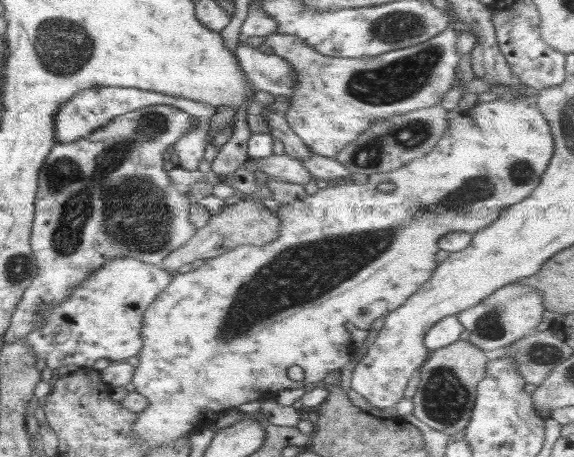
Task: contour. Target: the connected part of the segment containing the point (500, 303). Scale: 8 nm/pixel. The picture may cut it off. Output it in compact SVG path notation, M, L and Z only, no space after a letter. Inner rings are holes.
M516 282L507 284L504 288L484 297L476 306L460 312L457 318L464 330L470 334L467 341L474 344L476 348L488 352L488 350L509 346L512 342L535 332L542 321L545 309L540 292Z

